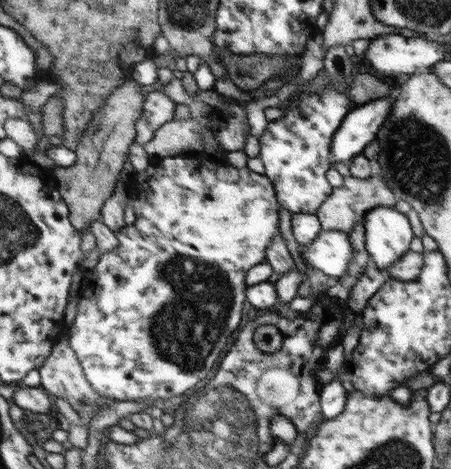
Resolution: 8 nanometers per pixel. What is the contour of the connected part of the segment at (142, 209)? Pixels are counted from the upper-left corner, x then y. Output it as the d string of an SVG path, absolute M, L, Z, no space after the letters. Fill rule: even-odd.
M176 156L162 158L160 163L151 166L144 173L136 173L136 189L138 197L132 201L136 223L120 231L117 236L120 238L120 247L104 253L99 263L92 270L94 283L86 287L90 295L82 297L79 303L79 313L75 323L68 327L71 334L72 347L78 353L80 361L85 366L85 373L88 375L94 389L100 391L100 395L120 401L141 401L145 398L170 399L173 395L184 395L192 387L196 387L200 381L204 381L210 371L218 365L220 357L224 355L226 347L232 343L234 335L238 335L240 325L244 323L244 305L246 305L246 293L249 283L246 283L248 271L268 261L268 247L272 245L272 239L279 234L280 228L280 203L276 199L276 187L268 174L256 173L250 167L240 169L234 167L219 157L203 156L195 158L184 158Z

